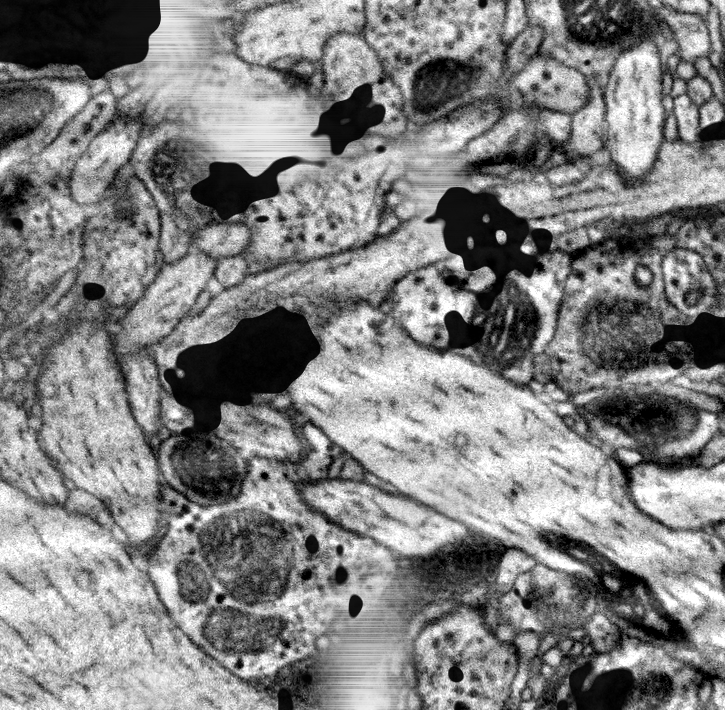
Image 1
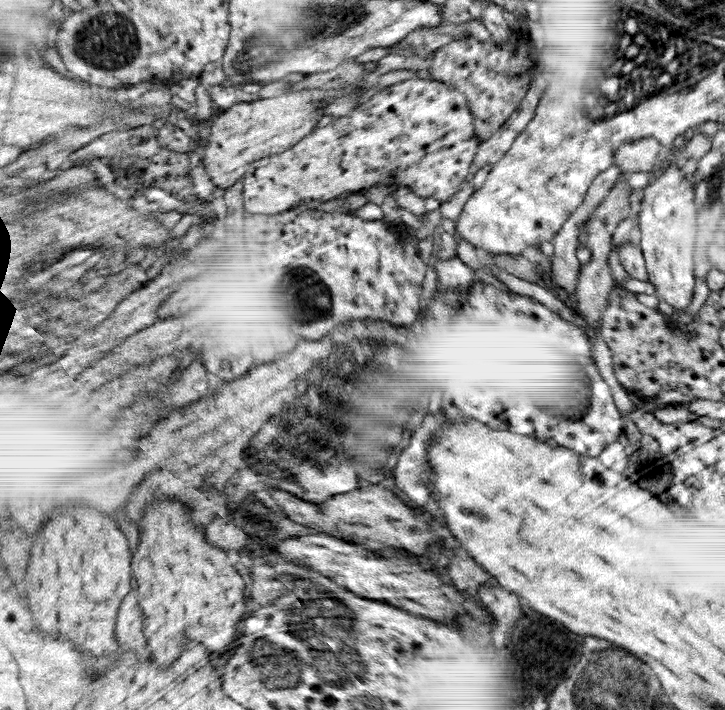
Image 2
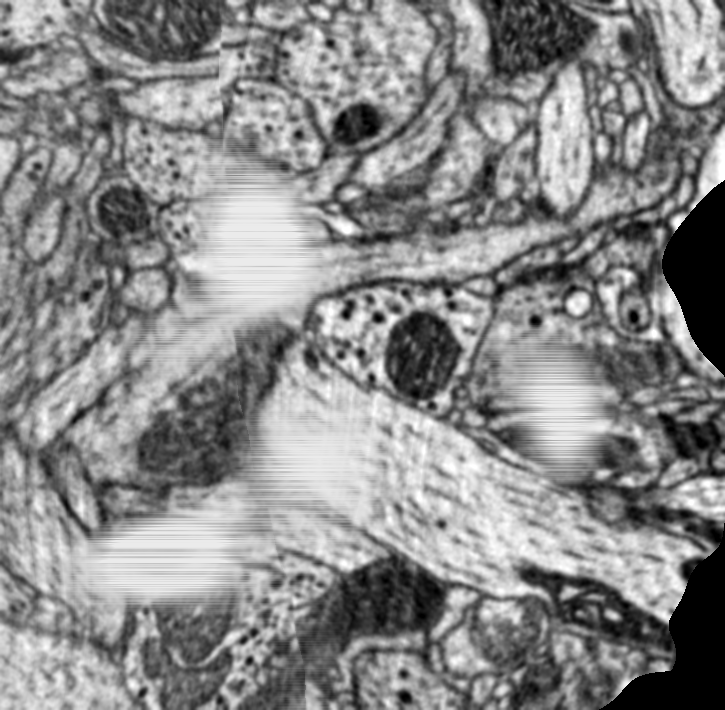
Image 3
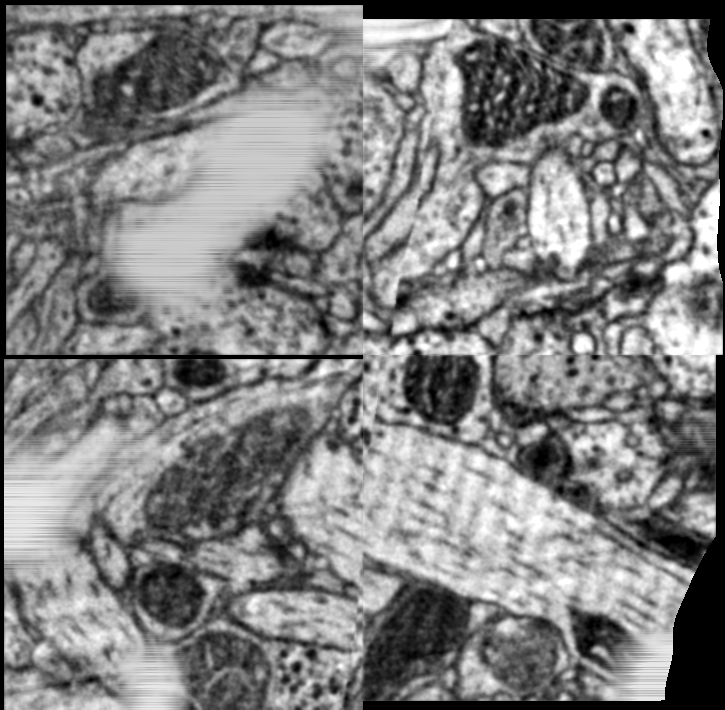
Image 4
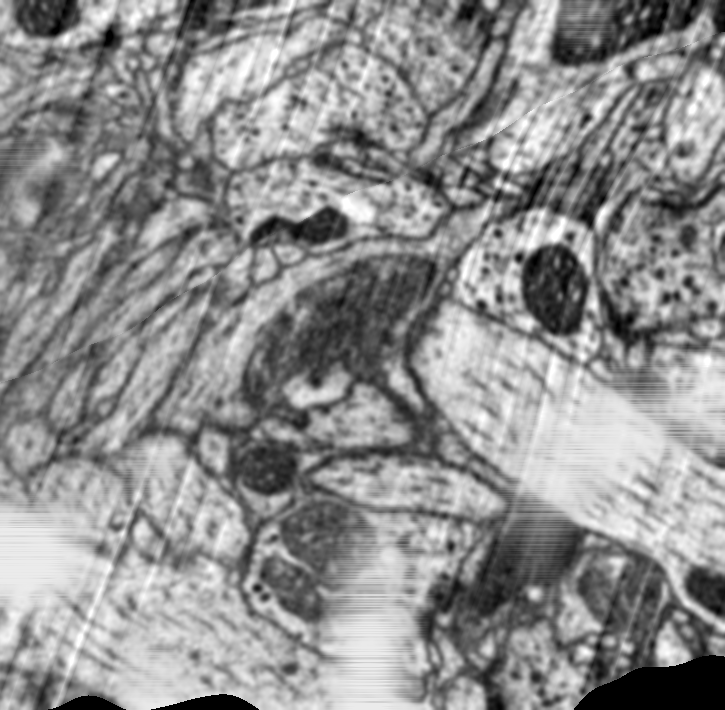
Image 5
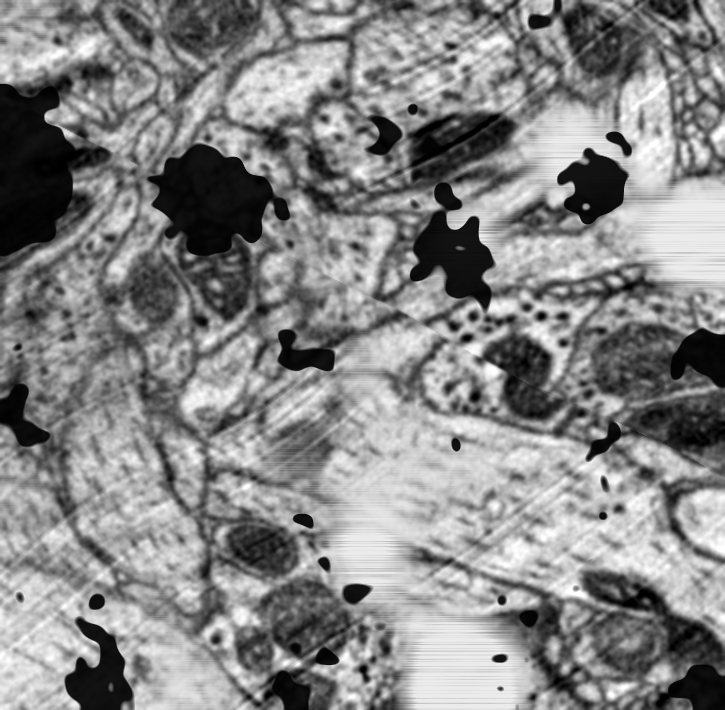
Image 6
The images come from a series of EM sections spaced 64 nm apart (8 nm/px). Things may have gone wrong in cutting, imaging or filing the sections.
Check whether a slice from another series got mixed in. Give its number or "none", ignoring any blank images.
none

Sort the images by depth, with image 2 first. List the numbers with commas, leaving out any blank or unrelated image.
2, 5, 4, 3, 1, 6

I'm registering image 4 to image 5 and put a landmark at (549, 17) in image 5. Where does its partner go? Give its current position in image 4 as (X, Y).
(453, 100)

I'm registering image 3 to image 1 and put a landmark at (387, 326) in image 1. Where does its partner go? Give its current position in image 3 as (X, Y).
(314, 350)

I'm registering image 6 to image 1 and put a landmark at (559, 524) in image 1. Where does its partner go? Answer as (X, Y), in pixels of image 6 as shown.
(617, 570)

